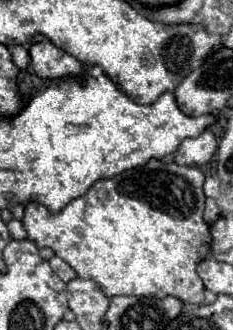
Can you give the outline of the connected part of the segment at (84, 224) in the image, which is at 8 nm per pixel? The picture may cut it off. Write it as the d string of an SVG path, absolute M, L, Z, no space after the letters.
M153 158L141 168L127 170L109 180L99 180L57 214L49 214L45 206L29 202L25 206L23 226L27 238L33 240L37 248L51 248L81 278L99 284L109 298L131 294L163 300L165 296L175 296L185 304L203 304L205 288L195 268L211 254L213 244L209 226L201 216L205 208L203 182L205 174L197 166L165 164Z

